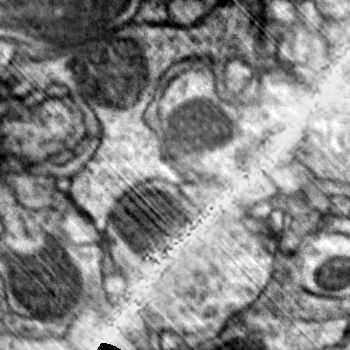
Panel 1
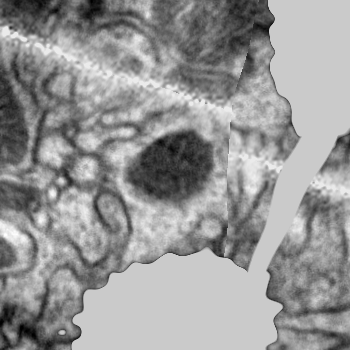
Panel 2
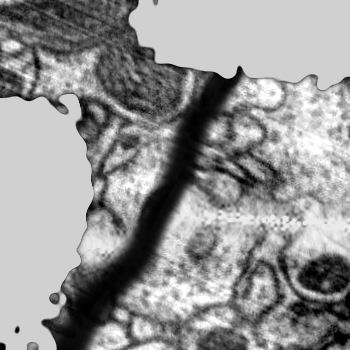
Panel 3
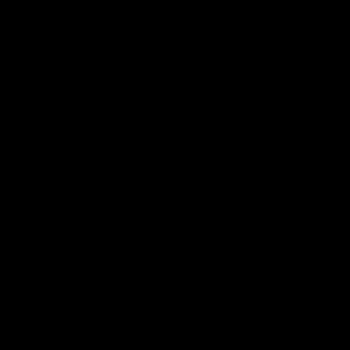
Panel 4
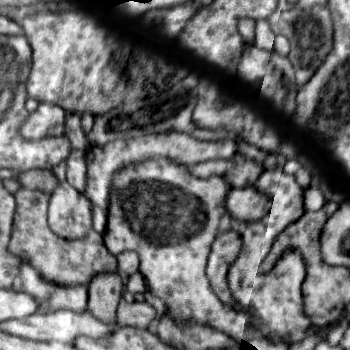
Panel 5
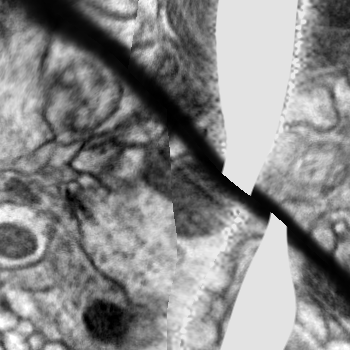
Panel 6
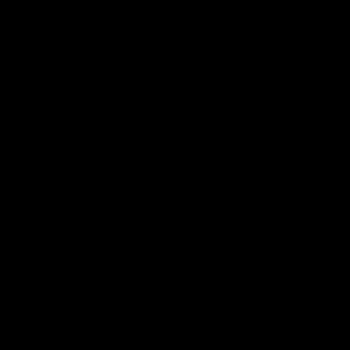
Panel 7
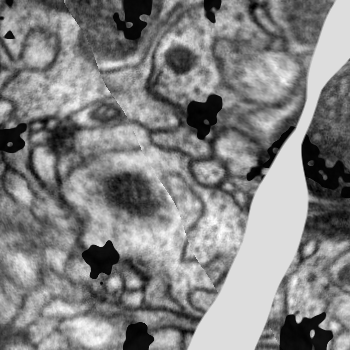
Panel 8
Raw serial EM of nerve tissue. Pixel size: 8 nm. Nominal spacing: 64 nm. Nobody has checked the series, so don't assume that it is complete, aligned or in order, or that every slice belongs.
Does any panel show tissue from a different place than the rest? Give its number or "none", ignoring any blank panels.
none

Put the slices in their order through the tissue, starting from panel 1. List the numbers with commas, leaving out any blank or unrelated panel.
1, 6, 3, 5, 2, 8

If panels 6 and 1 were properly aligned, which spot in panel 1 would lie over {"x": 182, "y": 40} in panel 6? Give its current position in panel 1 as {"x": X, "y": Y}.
{"x": 105, "y": 24}

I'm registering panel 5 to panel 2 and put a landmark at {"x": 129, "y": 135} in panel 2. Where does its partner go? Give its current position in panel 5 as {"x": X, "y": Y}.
{"x": 203, "y": 170}

